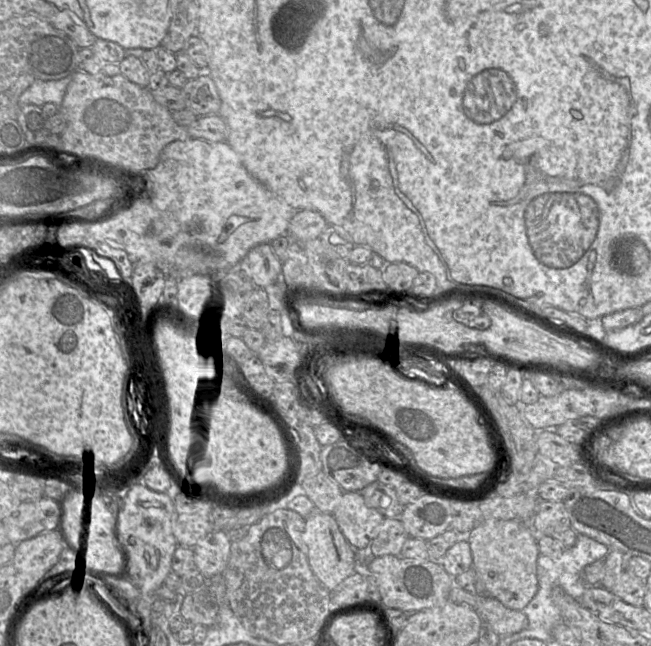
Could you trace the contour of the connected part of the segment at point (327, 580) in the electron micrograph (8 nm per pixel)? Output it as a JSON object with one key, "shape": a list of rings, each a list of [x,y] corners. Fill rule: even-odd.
{"shape":[[[315,509],[306,517],[304,542],[308,548],[308,561],[313,573],[330,592],[337,590],[359,568],[358,552],[347,542],[332,514]]]}

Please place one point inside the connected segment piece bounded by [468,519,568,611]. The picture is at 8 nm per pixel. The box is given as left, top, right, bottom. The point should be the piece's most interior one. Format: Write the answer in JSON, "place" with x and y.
{"place":[505,552]}

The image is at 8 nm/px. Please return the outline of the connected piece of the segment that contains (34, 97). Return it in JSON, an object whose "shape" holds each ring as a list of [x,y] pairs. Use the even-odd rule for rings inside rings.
{"shape":[[[72,76],[59,80],[36,79],[18,98],[18,105],[37,105],[54,103],[61,105]]]}

